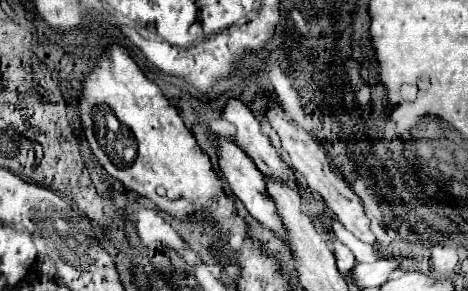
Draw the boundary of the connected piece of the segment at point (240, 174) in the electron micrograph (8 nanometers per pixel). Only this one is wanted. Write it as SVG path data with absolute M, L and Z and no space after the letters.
M220 138L220 154L218 154L218 164L220 164L220 170L224 174L224 178L228 180L232 192L236 194L236 198L240 198L244 202L244 206L248 208L248 212L266 228L270 228L278 238L284 240L284 234L286 234L286 228L282 224L282 218L276 210L276 204L272 200L272 196L268 194L266 190L266 180L262 176L262 172L256 168L256 164L252 162L252 158L248 158L236 144L228 142L226 138Z

